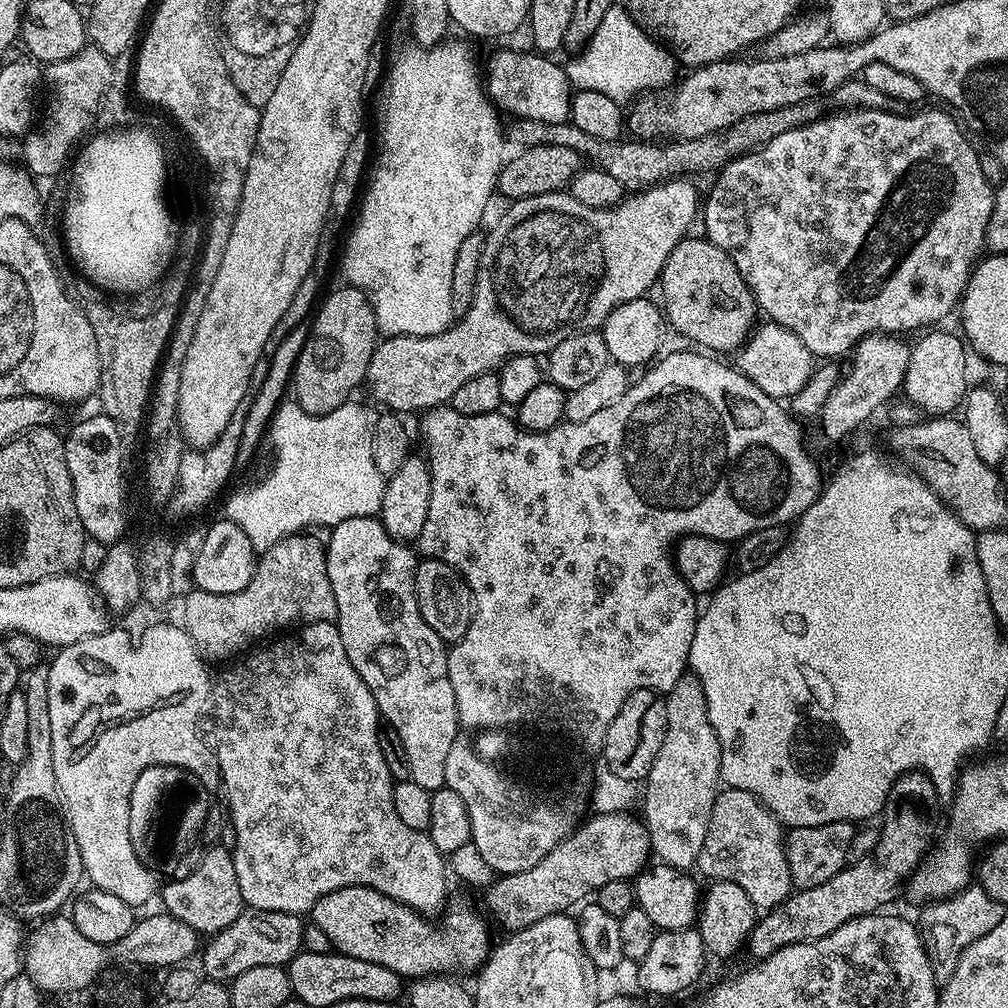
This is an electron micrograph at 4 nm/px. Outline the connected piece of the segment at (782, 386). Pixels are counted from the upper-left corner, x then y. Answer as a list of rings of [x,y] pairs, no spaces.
[[[771,322],[762,324],[757,325],[749,333],[749,337],[737,351],[736,366],[772,400],[777,402],[791,400],[808,381],[812,369],[809,350],[797,335],[780,324]]]

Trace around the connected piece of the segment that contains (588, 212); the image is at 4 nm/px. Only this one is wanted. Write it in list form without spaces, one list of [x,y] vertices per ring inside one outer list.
[[[675,178],[665,180],[661,184],[645,188],[644,191],[625,195],[624,199],[612,208],[582,206],[582,202],[578,202],[564,190],[538,194],[536,197],[526,197],[522,200],[512,200],[508,204],[509,208],[504,212],[504,217],[493,226],[492,233],[489,231],[485,235],[482,262],[478,266],[478,282],[474,290],[472,307],[463,313],[453,323],[452,327],[447,328],[442,334],[434,334],[433,336],[390,336],[381,339],[377,343],[376,353],[373,354],[372,361],[368,367],[366,388],[372,391],[372,396],[378,403],[384,404],[380,406],[383,406],[385,409],[401,414],[409,414],[408,412],[423,414],[430,408],[439,408],[447,405],[451,401],[452,395],[463,384],[470,382],[470,378],[478,378],[478,374],[496,372],[500,365],[504,364],[512,356],[534,356],[540,358],[552,352],[554,346],[558,346],[558,342],[562,342],[567,336],[573,336],[576,332],[587,332],[591,328],[600,330],[603,323],[606,322],[607,315],[615,307],[621,306],[622,303],[630,302],[632,299],[647,297],[651,293],[651,288],[653,291],[654,285],[660,279],[660,271],[664,269],[666,258],[680,245],[680,241],[689,235],[688,227],[691,226],[692,219],[695,216],[697,219],[698,216],[698,200],[696,204],[696,188],[688,180],[691,179]]]

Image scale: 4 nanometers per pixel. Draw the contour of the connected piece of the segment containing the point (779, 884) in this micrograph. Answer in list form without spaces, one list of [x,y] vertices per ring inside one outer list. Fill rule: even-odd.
[[[728,786],[717,795],[714,802],[710,826],[706,830],[706,842],[702,846],[700,857],[696,859],[696,868],[702,875],[709,876],[709,881],[725,880],[734,882],[734,886],[742,886],[742,890],[750,894],[750,902],[754,902],[758,910],[774,908],[788,899],[793,891],[790,866],[786,862],[785,839],[785,825],[780,823],[780,819],[767,806],[760,803],[754,794],[738,786]]]

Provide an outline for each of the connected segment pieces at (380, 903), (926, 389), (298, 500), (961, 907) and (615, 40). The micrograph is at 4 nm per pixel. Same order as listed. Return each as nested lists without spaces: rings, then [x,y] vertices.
[[[354,886],[353,888],[334,890],[323,896],[312,907],[310,920],[326,933],[326,938],[330,938],[335,951],[350,958],[362,958],[362,962],[378,962],[378,966],[386,966],[402,978],[456,974],[456,971],[472,974],[479,970],[488,958],[490,951],[490,943],[488,944],[489,921],[487,919],[484,921],[464,900],[458,901],[457,904],[451,904],[447,905],[442,916],[444,928],[435,928],[432,925],[435,923],[429,917],[420,915],[394,898],[373,888]]]
[[[932,330],[911,345],[910,364],[906,366],[906,376],[902,387],[903,395],[910,396],[929,417],[947,416],[961,407],[965,393],[970,388],[968,382],[968,364],[964,361],[966,344],[959,335],[951,336],[948,332]]]
[[[295,402],[281,403],[270,423],[270,438],[272,434],[272,444],[276,447],[276,465],[272,473],[249,492],[230,497],[223,515],[246,530],[246,538],[250,538],[260,554],[267,548],[273,548],[285,536],[316,530],[312,528],[327,529],[338,522],[346,522],[346,518],[376,516],[382,506],[386,483],[386,478],[378,474],[378,466],[374,466],[372,457],[370,442],[374,438],[376,417],[375,411],[371,412],[366,405],[355,402],[338,406],[338,410],[321,416],[312,416]]]
[[[969,886],[943,900],[931,901],[925,908],[928,909],[918,919],[920,937],[936,979],[940,982],[952,977],[962,950],[966,950],[970,942],[978,942],[982,934],[990,934],[990,930],[994,930],[994,926],[998,926],[998,922],[1002,922],[1006,914],[1006,905],[990,898],[990,894],[986,894],[986,890],[978,886]]]
[[[613,10],[605,14],[598,30],[594,30],[587,44],[573,55],[576,57],[567,61],[568,80],[576,90],[597,91],[617,102],[631,101],[655,93],[671,78],[672,68],[663,51],[665,49],[627,11]]]

